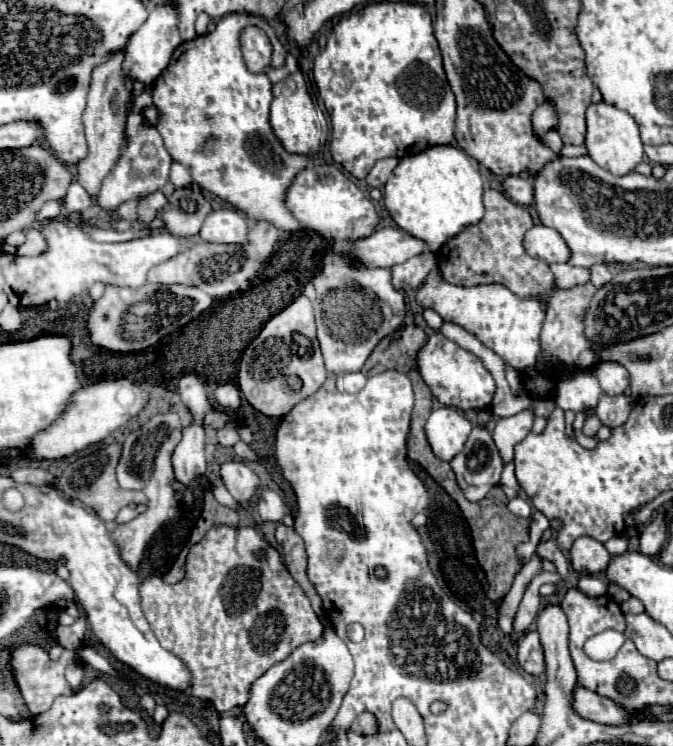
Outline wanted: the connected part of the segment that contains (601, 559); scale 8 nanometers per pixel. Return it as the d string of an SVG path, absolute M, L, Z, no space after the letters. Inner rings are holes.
M579 537L571 547L571 565L579 573L601 573L611 561L611 553L593 537Z

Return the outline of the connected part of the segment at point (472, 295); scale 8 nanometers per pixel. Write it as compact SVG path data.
M435 267L425 283L417 291L417 303L423 309L433 309L445 321L463 327L465 331L473 333L485 347L495 351L505 363L515 367L527 377L537 377L535 363L541 351L539 333L545 321L547 301L545 297L517 297L501 283L487 283L487 285L473 285L461 287L447 283L441 277L441 271Z

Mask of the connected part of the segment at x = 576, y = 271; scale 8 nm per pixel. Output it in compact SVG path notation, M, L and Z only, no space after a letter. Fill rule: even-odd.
M553 263L551 265L555 287L557 289L571 289L575 285L583 285L589 281L589 271L581 267L573 267L569 263Z

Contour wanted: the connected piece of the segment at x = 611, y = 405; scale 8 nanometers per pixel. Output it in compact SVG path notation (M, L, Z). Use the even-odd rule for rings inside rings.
M603 395L597 409L595 409L595 415L601 419L603 425L619 427L627 421L631 407L633 407L633 401L627 395L617 395L617 397Z

